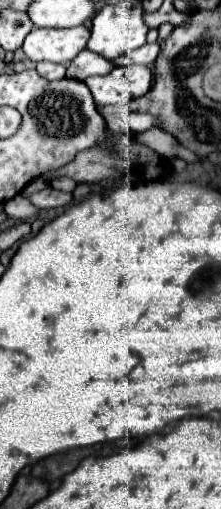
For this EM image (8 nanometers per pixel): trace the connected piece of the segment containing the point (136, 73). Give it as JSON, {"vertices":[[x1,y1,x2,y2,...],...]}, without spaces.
{"vertices":[[143,65,115,67,103,77,89,77,85,85,91,89,97,107,127,107,133,97,141,97,151,89,151,71]]}

